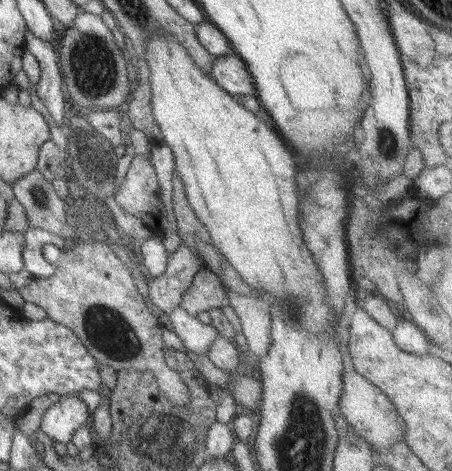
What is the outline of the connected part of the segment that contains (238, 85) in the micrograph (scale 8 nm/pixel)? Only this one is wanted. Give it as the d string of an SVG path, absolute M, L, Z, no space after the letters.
M236 54L216 56L214 64L210 68L214 80L232 95L244 94L244 96L256 97L254 79L246 63Z

